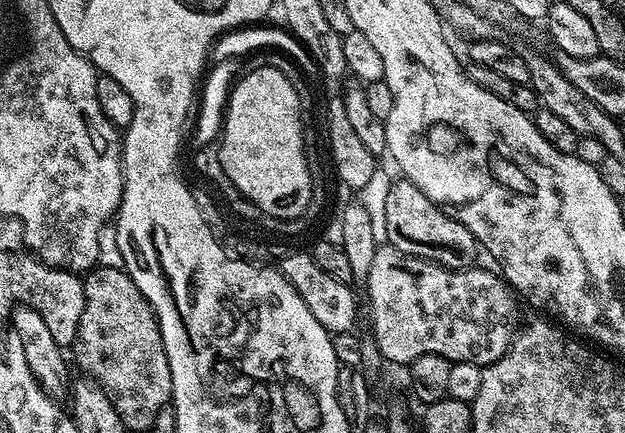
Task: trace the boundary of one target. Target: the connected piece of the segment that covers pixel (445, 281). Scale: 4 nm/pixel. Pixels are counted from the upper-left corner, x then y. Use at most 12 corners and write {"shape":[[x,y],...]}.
{"shape":[[381,244],[366,292],[385,362],[481,367],[518,332],[499,272]]}

